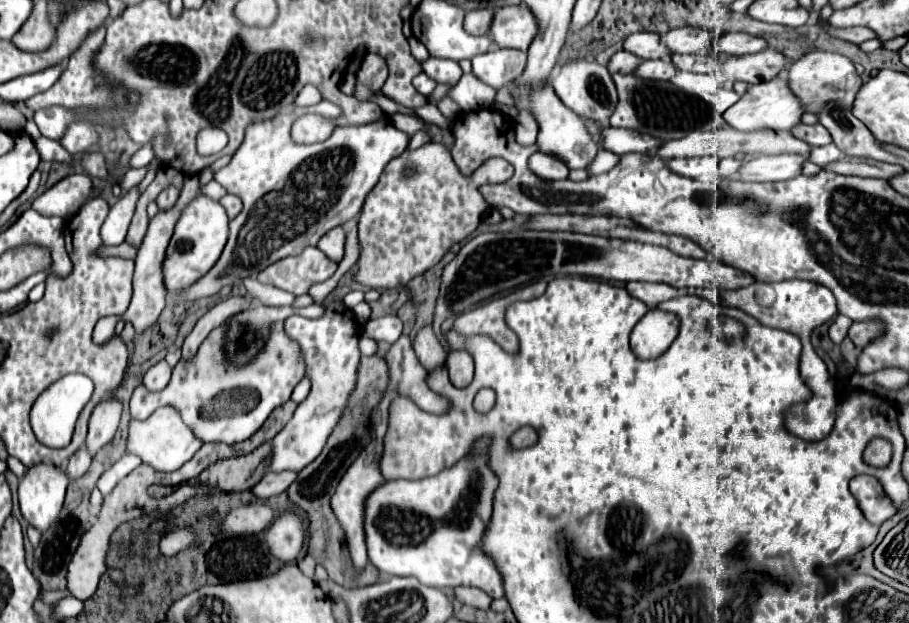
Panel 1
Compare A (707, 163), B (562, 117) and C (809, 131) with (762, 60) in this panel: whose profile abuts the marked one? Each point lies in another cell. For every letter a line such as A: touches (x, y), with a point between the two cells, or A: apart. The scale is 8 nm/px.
A: apart
B: apart
C: apart

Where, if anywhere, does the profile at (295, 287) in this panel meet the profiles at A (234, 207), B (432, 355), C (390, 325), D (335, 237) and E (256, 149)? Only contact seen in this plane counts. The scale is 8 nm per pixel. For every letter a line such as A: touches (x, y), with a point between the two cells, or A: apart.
A: apart
B: apart
C: apart
D: touches (325, 255)
E: touches (283, 258)

